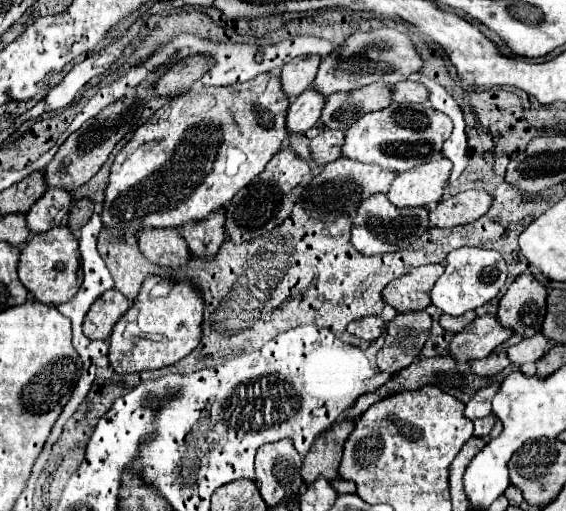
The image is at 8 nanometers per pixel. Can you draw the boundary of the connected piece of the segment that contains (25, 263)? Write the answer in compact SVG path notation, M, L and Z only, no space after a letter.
M57 226L43 234L33 234L25 244L25 248L21 250L19 280L33 294L33 298L43 304L59 306L71 300L81 288L81 280L83 280L81 254L75 234L67 226Z

